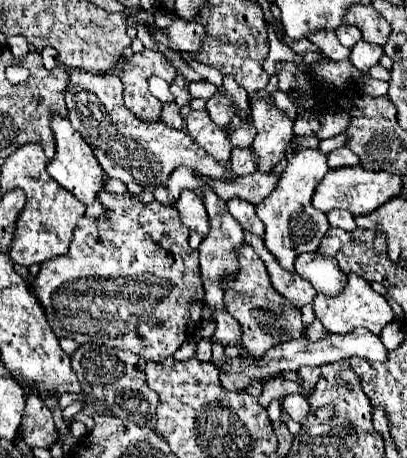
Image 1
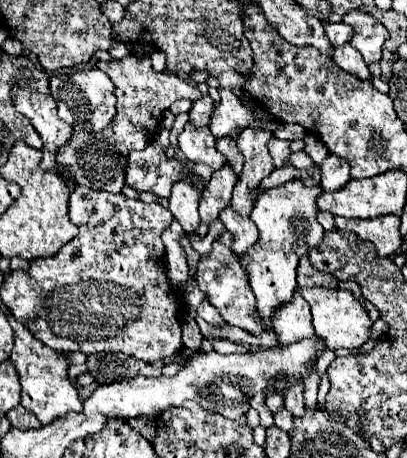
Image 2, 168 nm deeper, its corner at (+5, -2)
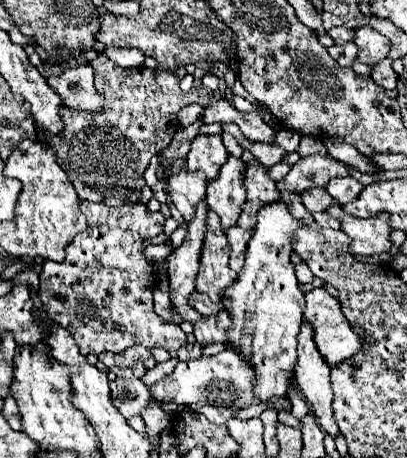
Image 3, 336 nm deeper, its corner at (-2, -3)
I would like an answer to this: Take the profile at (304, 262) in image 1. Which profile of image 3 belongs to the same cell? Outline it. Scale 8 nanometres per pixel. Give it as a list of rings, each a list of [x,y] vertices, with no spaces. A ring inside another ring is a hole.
[[[297,253],[291,255],[291,263],[293,263],[293,267],[295,267],[295,275],[297,275],[299,283],[311,283],[311,281],[313,281],[313,273],[309,271],[307,263],[305,263]]]

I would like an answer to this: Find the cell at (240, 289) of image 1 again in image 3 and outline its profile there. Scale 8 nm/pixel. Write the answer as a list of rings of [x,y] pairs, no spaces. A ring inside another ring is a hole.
[[[209,209],[195,287],[197,291],[207,293],[211,301],[221,303],[223,289],[229,287],[237,279],[237,273],[231,271],[229,267],[229,243],[227,243],[225,233],[219,227],[211,231],[211,223],[219,223],[219,215],[215,215],[215,211]]]

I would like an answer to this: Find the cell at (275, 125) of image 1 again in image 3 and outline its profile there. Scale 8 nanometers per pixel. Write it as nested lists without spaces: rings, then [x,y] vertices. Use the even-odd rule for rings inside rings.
[[[259,161],[249,163],[245,187],[247,187],[247,201],[243,205],[243,211],[239,215],[237,225],[241,229],[251,231],[257,223],[257,211],[265,205],[279,201],[279,191],[275,187],[275,181],[267,177],[267,167],[259,165]]]

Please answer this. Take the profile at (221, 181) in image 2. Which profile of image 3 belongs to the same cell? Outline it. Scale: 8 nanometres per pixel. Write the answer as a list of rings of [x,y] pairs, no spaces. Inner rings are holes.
[[[199,203],[199,207],[195,209],[193,221],[187,225],[185,241],[165,259],[167,273],[169,273],[171,307],[181,317],[181,321],[191,321],[191,323],[195,323],[201,317],[187,301],[189,301],[191,291],[195,291],[199,253],[203,247],[205,215],[207,215],[207,207],[203,207],[203,203]]]

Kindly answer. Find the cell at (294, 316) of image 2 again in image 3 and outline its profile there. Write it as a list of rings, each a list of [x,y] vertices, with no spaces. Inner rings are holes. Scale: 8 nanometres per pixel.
[[[301,325],[297,353],[299,359],[295,367],[295,383],[303,391],[307,403],[311,405],[311,411],[317,417],[317,425],[335,439],[339,435],[339,427],[331,411],[331,401],[333,401],[333,391],[329,381],[331,367],[319,355],[311,335],[311,327],[307,325]]]

